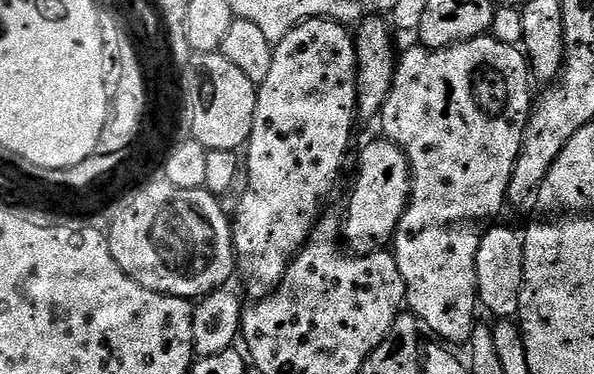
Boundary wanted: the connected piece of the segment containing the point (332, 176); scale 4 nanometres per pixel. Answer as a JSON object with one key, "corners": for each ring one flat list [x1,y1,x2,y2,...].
{"corners":[[317,17,307,19,305,23,300,23,282,41,278,41,272,48,272,60,270,61,270,73,266,76,266,81,258,84,256,89,256,104,254,105,254,125,250,129,250,137,246,144,246,152,242,159,242,167,246,172,243,180,244,192,240,195,240,200,236,203,236,212,233,210,230,215,232,224,232,247,236,250,236,266,238,275,244,278,244,283,248,286,248,291,252,297,262,299,272,294,289,264,300,252,300,248,308,242,321,214,319,199,331,189,336,183,336,178,340,175,340,166,344,163,344,158,348,155,348,142,352,139,352,111,357,110,358,100,356,98,356,41,353,32,345,24,332,17]]}

